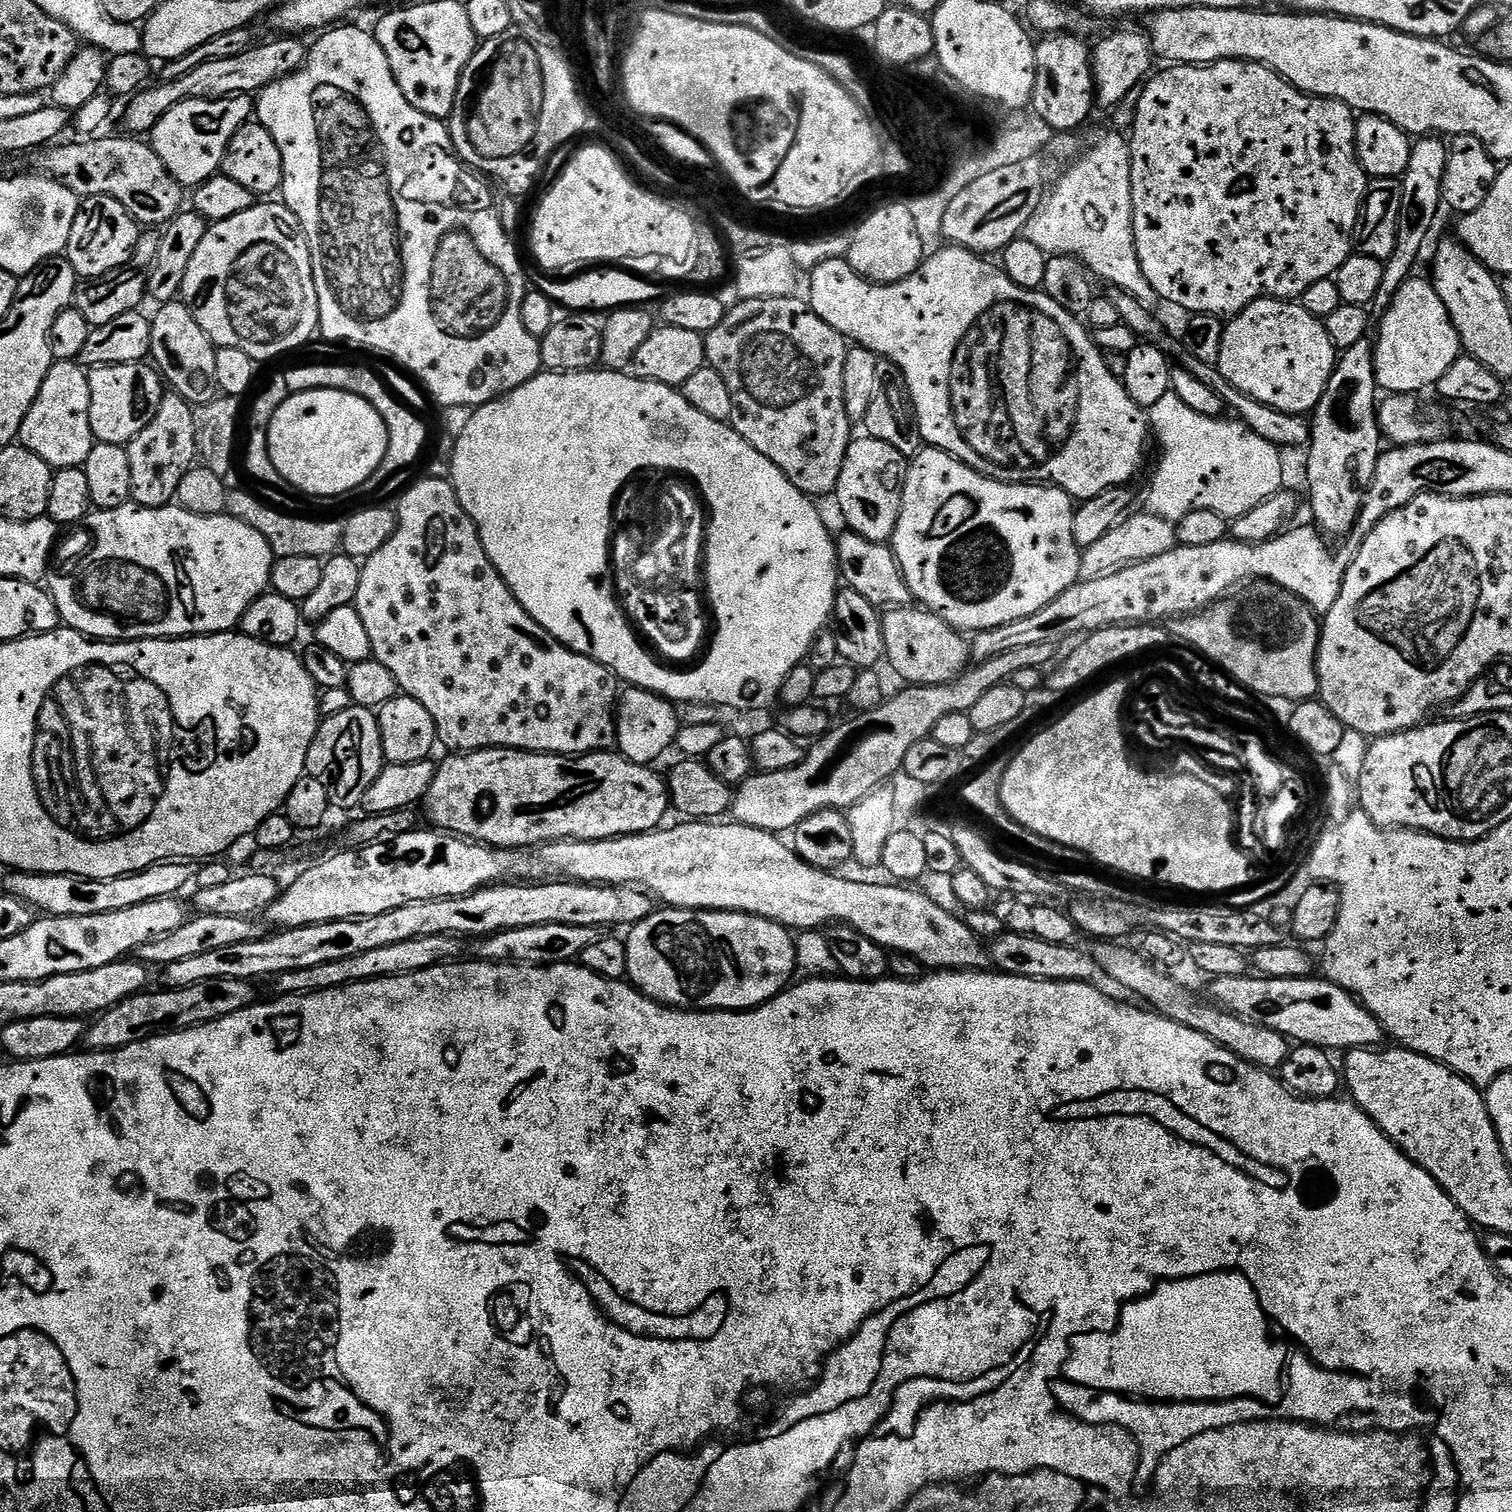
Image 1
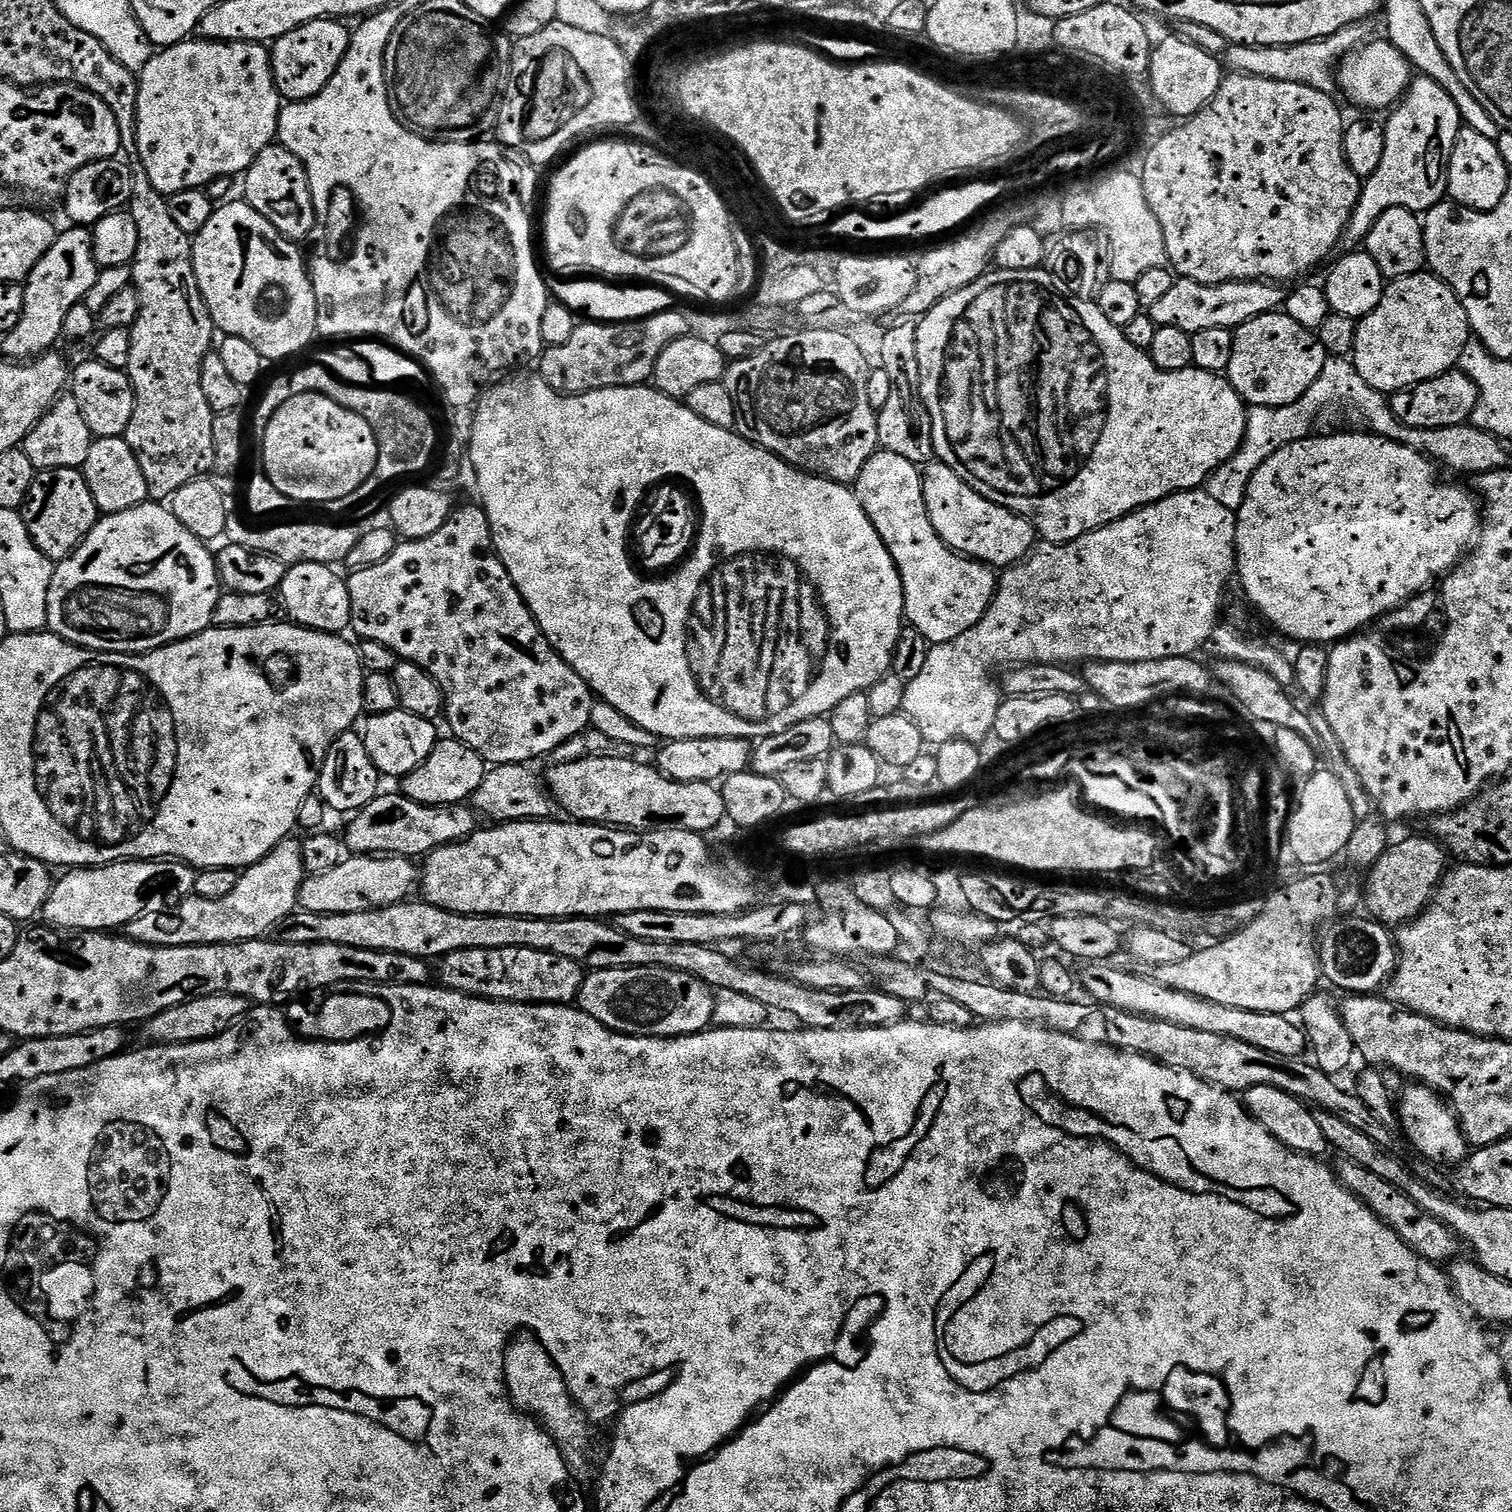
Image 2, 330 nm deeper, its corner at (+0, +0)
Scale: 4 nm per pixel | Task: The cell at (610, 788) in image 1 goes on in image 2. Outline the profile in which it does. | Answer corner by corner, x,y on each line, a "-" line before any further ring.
587,755
583,760
576,762
566,762
565,764
552,764
549,767
548,776
546,775
546,787
552,794
555,807
565,812
565,817
571,818
576,822
586,824
602,824
611,826
621,830
655,830
658,828
681,828
682,830
690,830
691,832
699,832
705,834
713,830
714,826
718,826
718,822
722,820
724,815
724,794
716,784
707,784
706,782
678,782
671,780
669,776
660,773
660,769
647,764
646,766
638,766
638,762
626,762
626,758
594,758

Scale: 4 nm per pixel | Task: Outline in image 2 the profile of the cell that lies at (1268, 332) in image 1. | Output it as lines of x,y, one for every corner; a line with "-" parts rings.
1283,310
1267,312
1248,320
1234,332
1234,354
1230,354
1228,381
1248,406
1286,406
1298,402
1322,374
1328,353
1315,331
1298,326

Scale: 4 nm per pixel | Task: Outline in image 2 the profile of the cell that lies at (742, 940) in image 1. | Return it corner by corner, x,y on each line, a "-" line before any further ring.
615,968
614,970
589,971
580,988
578,1007
590,1018
598,1018
602,1026
627,1036
692,1036
703,1032
712,1024
714,992
706,982
690,974
665,968

